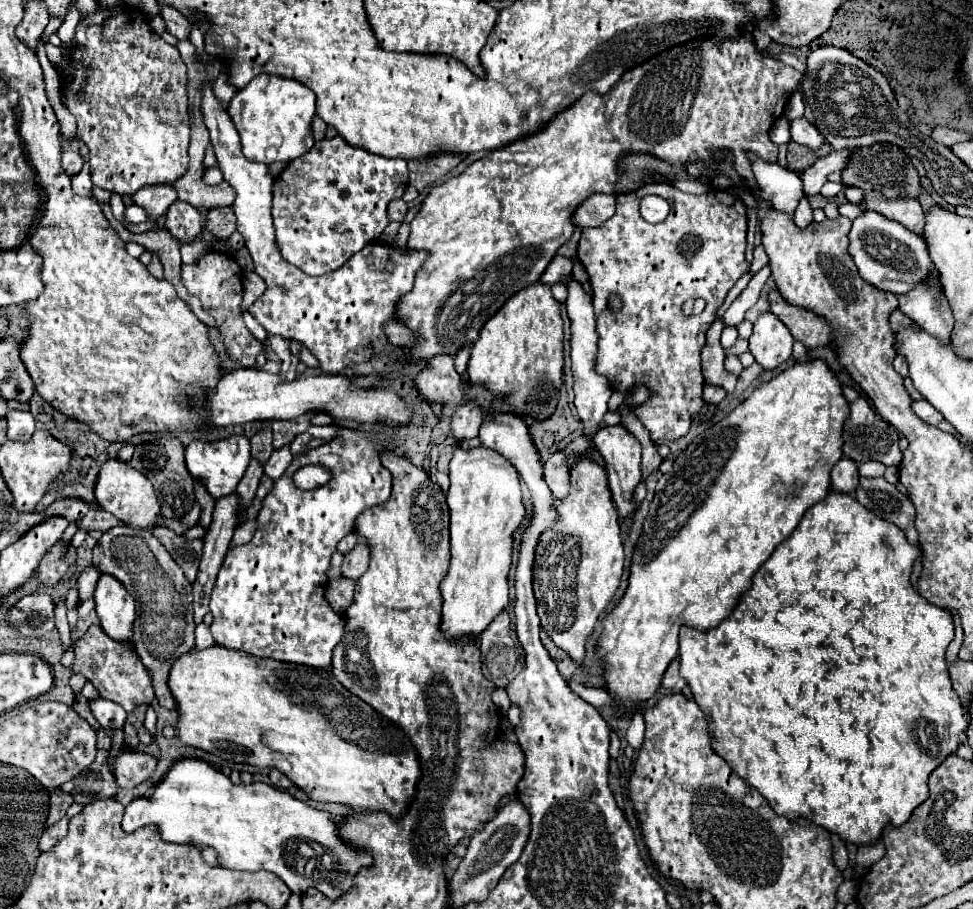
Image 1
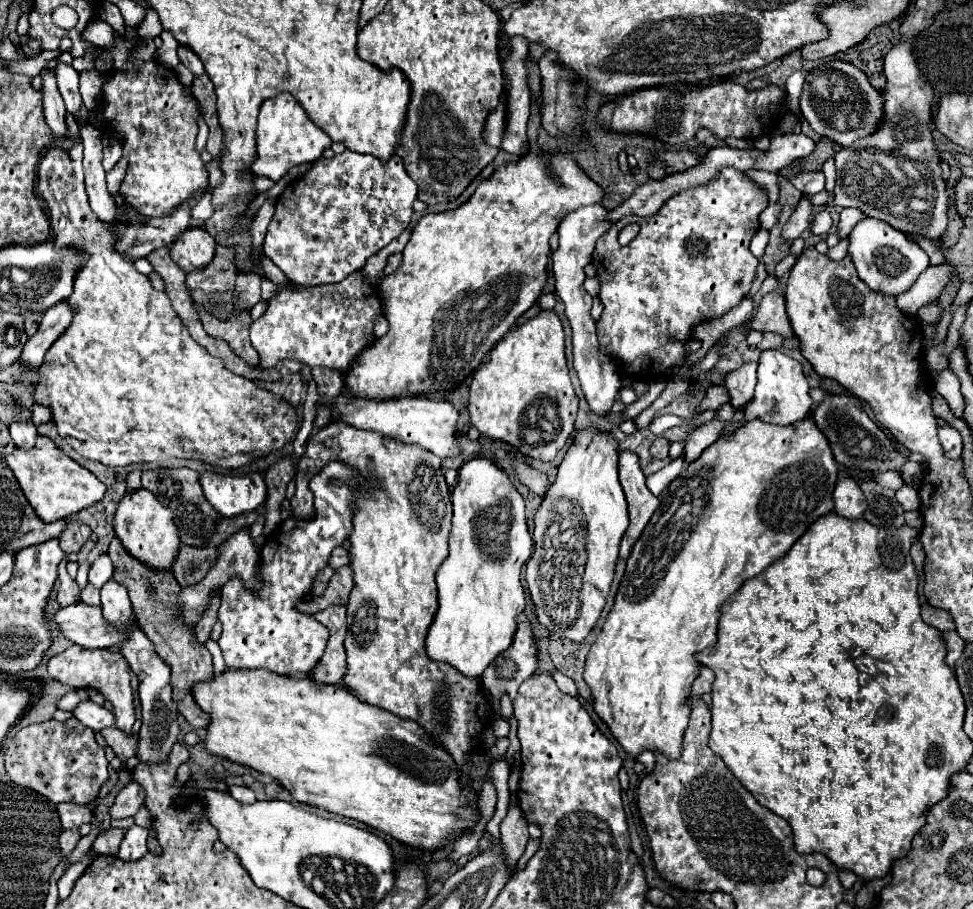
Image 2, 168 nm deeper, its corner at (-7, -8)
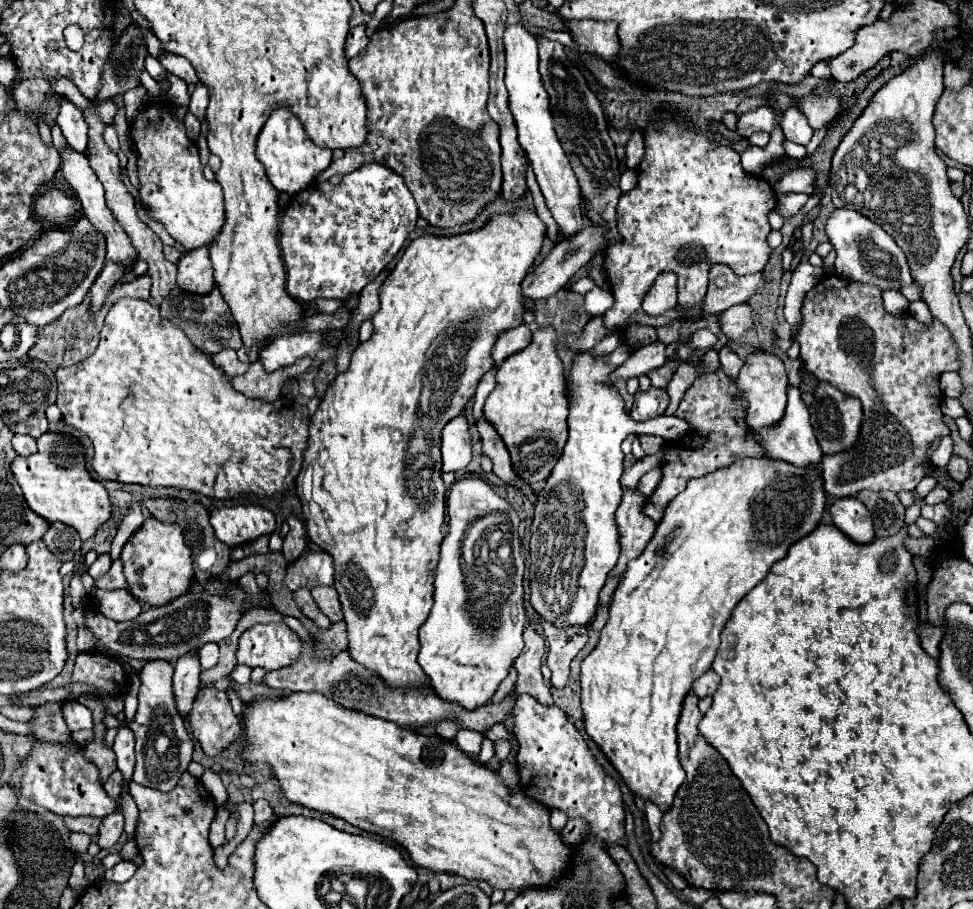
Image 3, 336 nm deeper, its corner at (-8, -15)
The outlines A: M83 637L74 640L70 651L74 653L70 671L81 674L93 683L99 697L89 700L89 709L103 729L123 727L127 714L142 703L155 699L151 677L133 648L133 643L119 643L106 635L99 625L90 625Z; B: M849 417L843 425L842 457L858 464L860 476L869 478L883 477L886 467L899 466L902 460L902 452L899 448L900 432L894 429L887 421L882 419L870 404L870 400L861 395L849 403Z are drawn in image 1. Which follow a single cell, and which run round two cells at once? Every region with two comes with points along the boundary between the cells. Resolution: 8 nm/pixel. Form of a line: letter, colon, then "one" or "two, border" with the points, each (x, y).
A: two, border (99, 697), (116, 702), (128, 713)
B: two, border (858, 464), (876, 460), (886, 466)

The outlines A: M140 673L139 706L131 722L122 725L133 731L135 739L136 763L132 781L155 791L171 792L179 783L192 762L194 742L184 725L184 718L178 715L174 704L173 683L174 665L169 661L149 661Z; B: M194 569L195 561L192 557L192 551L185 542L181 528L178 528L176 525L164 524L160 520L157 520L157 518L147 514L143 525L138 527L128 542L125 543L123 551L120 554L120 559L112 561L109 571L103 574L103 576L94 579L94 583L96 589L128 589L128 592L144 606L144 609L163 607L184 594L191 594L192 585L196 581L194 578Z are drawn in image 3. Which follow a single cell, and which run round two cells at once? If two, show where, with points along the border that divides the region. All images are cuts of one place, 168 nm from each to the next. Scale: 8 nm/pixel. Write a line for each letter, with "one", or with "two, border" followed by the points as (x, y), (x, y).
A: one
B: two, border (120, 559), (123, 574), (128, 588)

